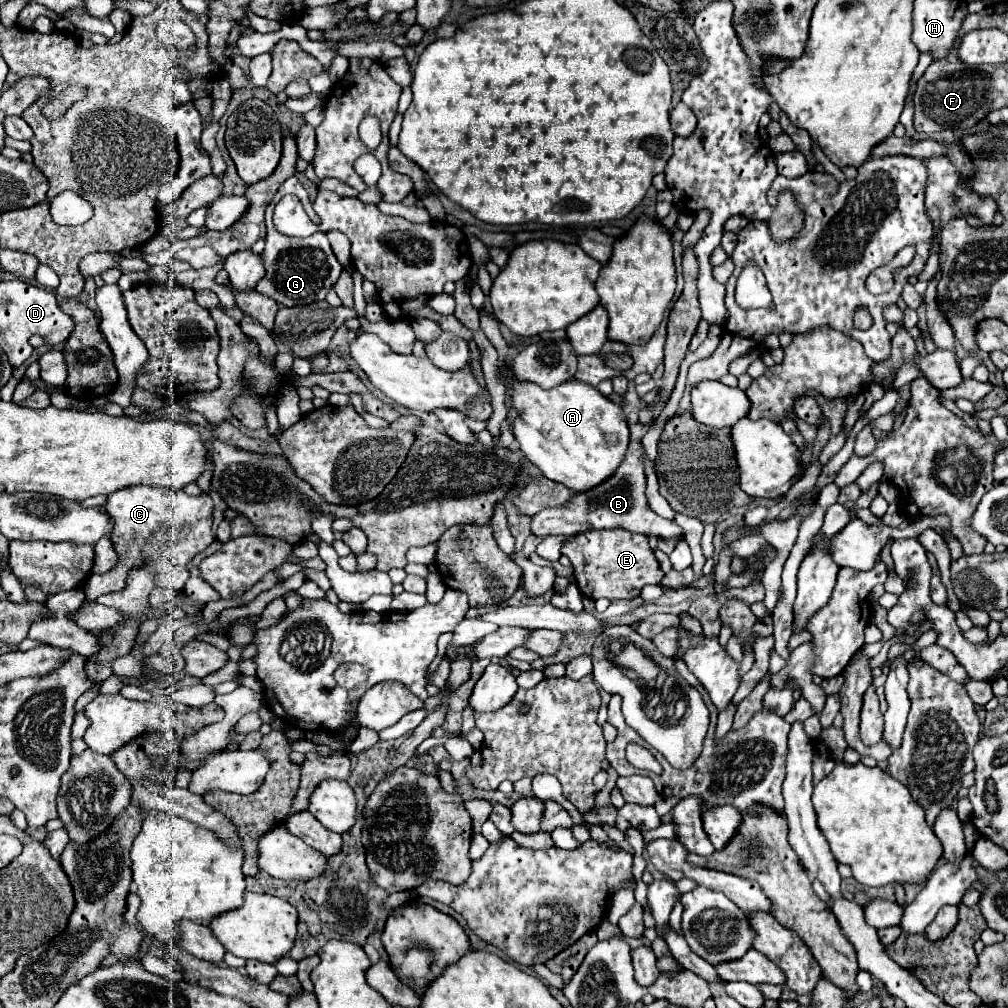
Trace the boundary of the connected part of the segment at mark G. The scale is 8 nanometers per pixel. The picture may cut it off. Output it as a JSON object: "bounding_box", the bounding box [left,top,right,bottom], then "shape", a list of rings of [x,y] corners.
{"bounding_box":[256,177,342,307],"shape":[[[298,177],[286,179],[284,185],[278,189],[278,193],[274,195],[272,203],[266,209],[266,229],[268,229],[268,233],[266,233],[266,249],[262,251],[264,265],[266,265],[266,275],[258,281],[256,291],[260,291],[262,295],[268,295],[272,299],[276,299],[276,303],[280,303],[284,307],[294,307],[294,305],[308,305],[308,303],[314,303],[314,301],[324,301],[326,293],[338,281],[338,277],[342,273],[342,265],[334,257],[334,253],[330,249],[330,243],[328,243],[328,237],[324,233],[314,233],[314,235],[310,235],[306,239],[292,239],[292,237],[286,237],[286,235],[282,235],[282,233],[278,233],[274,229],[274,225],[272,225],[274,205],[284,195],[288,195],[288,193],[292,193],[292,195],[296,195],[296,197],[302,199],[304,211],[308,213],[308,217],[312,221],[320,221],[318,215],[312,209],[308,193],[300,185]]]}

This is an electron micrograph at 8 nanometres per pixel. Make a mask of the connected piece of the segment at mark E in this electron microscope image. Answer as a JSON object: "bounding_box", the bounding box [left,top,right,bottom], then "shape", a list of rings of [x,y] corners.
{"bounding_box":[562,529,664,601],"shape":[[[626,529],[584,531],[562,547],[562,555],[566,555],[574,567],[578,589],[584,597],[590,597],[592,601],[602,597],[606,597],[608,601],[636,599],[640,597],[644,585],[660,583],[664,577],[646,535],[630,533]]]}

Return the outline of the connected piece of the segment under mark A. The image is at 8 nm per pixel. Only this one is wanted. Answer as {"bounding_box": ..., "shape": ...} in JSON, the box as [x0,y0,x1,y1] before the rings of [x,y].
{"bounding_box":[512,379,630,493],"shape":[[[572,379],[544,391],[534,383],[514,381],[512,407],[522,411],[514,423],[514,437],[526,459],[550,481],[566,485],[572,493],[590,491],[610,479],[626,457],[630,429],[622,407],[588,383]]]}

